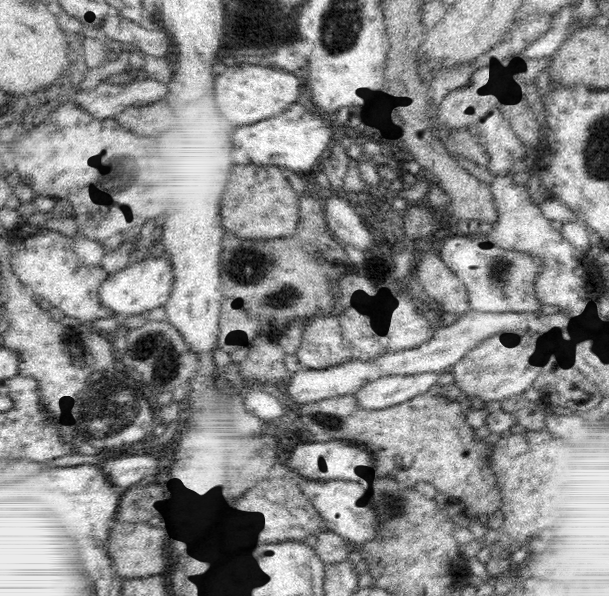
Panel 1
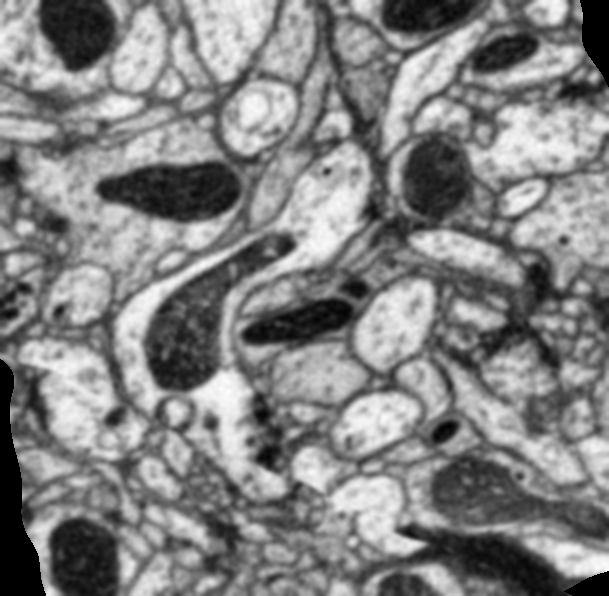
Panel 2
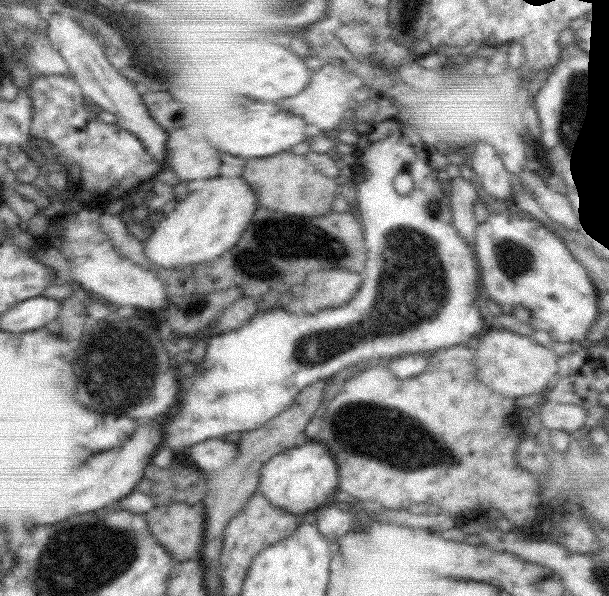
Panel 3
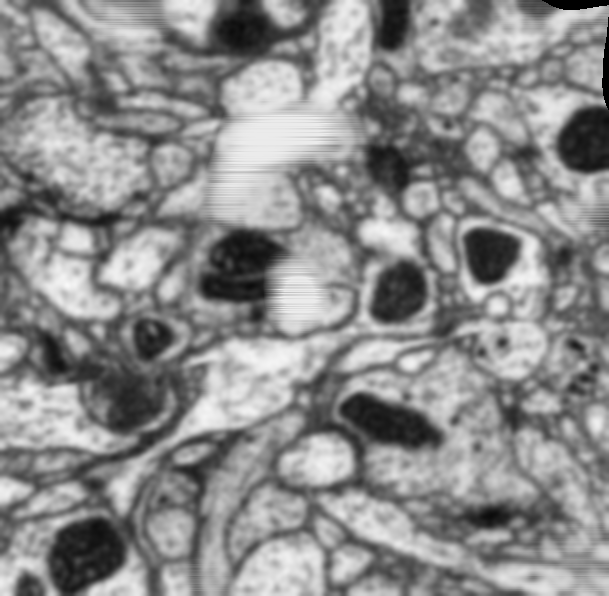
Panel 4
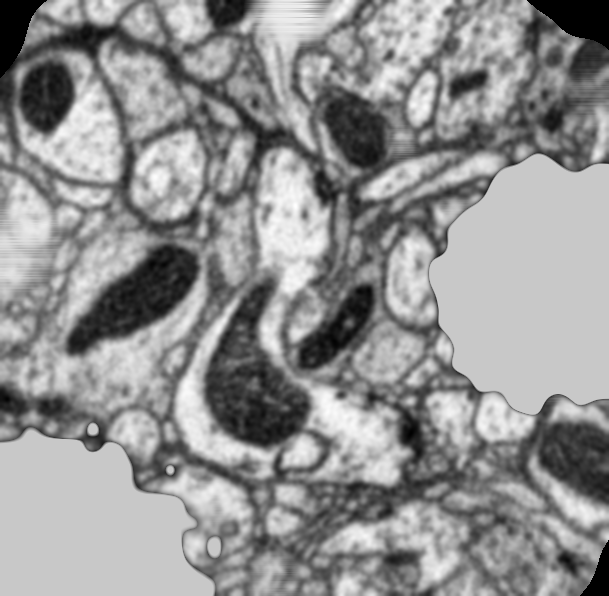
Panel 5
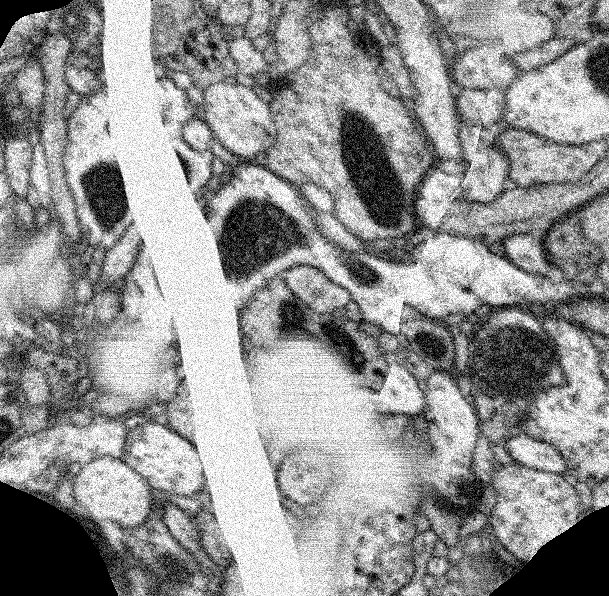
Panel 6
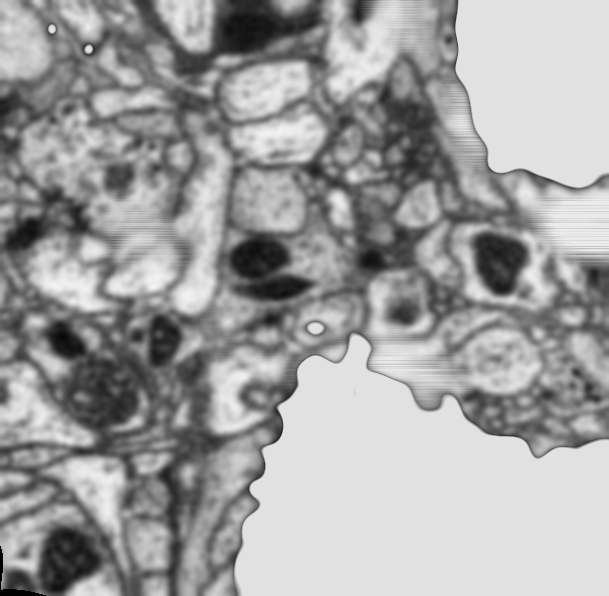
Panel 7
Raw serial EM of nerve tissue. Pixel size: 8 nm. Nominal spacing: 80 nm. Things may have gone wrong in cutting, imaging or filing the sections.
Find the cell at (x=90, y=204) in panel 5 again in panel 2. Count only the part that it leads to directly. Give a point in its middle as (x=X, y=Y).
(x=181, y=55)

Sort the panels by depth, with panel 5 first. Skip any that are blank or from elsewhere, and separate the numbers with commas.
5, 2, 3, 6, 4, 7, 1

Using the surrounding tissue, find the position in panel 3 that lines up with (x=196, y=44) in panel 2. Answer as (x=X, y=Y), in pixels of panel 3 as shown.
(x=330, y=570)

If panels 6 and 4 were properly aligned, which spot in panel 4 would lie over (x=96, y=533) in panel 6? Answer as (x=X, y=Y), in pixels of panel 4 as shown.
(x=244, y=47)

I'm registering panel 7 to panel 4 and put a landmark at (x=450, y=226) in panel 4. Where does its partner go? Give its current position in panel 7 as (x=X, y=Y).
(x=455, y=229)

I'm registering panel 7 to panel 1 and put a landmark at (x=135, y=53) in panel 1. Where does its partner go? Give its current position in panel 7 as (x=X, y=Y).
(x=130, y=60)

